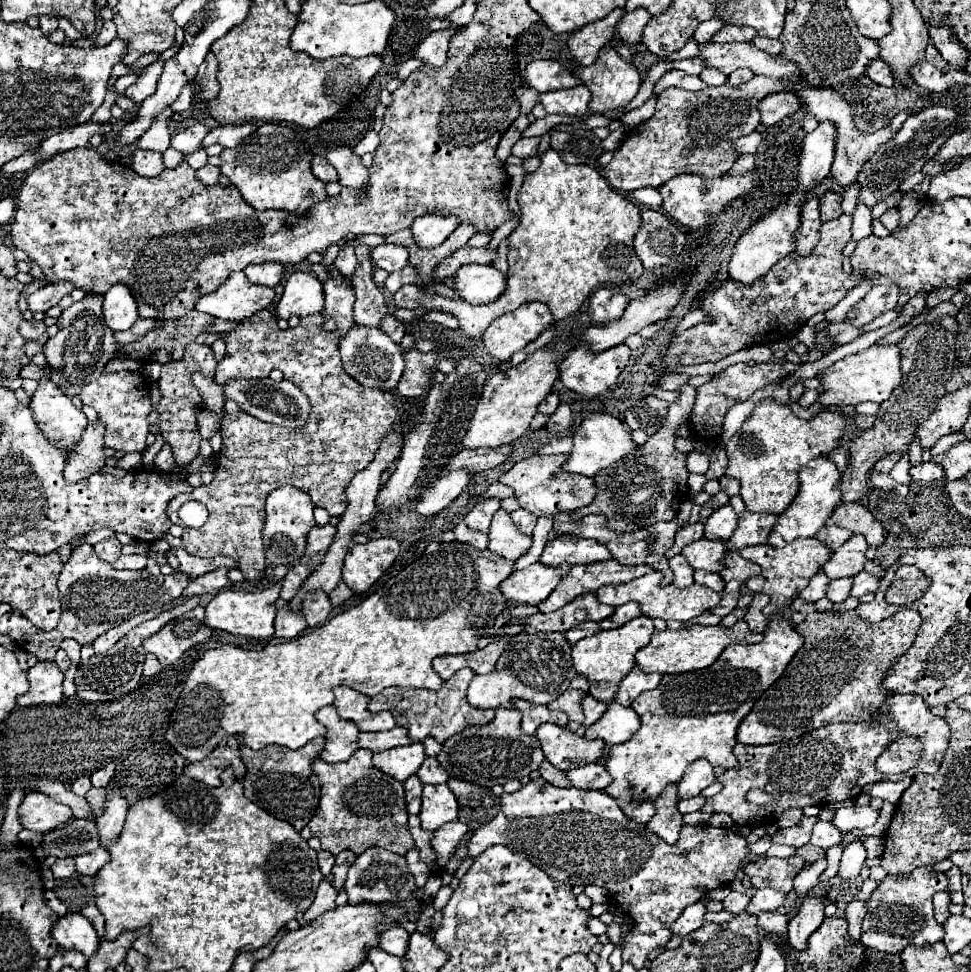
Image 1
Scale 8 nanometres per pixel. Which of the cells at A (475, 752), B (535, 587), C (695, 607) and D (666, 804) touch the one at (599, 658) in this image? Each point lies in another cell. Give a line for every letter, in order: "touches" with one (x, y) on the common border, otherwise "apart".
A: apart
B: apart
C: touches (646, 616)
D: apart

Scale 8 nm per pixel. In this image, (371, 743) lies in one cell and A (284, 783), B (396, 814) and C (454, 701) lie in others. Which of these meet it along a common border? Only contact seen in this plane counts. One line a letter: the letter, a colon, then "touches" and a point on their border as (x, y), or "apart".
A: apart
B: touches (368, 749)
C: touches (406, 730)

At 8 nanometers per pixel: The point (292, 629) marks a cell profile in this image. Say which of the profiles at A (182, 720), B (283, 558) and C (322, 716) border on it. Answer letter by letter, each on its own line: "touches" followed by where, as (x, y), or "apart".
A: touches (292, 638)
B: apart
C: apart

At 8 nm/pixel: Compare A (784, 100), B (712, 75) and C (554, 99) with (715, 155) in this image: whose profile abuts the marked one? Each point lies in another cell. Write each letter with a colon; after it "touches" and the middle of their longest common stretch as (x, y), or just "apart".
A: touches (762, 99)
B: touches (717, 85)
C: apart

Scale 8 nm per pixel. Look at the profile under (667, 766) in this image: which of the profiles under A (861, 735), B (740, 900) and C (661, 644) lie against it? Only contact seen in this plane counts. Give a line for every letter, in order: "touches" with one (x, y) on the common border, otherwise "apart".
A: touches (735, 757)
B: apart
C: touches (717, 658)

